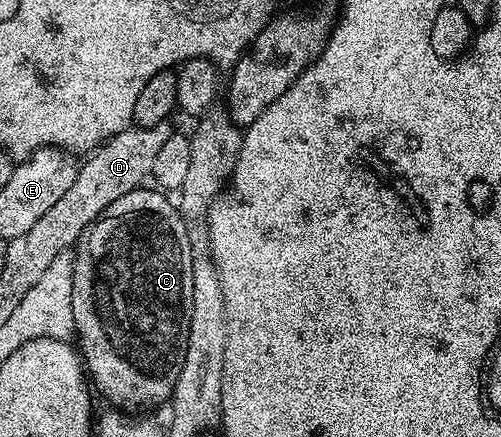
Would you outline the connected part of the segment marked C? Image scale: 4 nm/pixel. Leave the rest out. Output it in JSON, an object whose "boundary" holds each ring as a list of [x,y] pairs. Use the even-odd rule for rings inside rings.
{"boundary":[[[142,186],[123,194],[123,198],[115,198],[111,206],[98,220],[92,220],[81,231],[81,237],[72,249],[73,257],[73,285],[71,286],[71,314],[73,315],[73,330],[76,343],[79,345],[80,355],[83,357],[84,367],[87,369],[88,379],[92,387],[97,388],[119,407],[133,408],[136,404],[161,404],[170,399],[173,387],[179,378],[179,370],[183,370],[183,358],[187,354],[187,338],[189,337],[189,319],[191,318],[191,250],[193,244],[189,241],[190,225],[181,215],[178,205],[169,200],[164,191],[153,186]]]}

